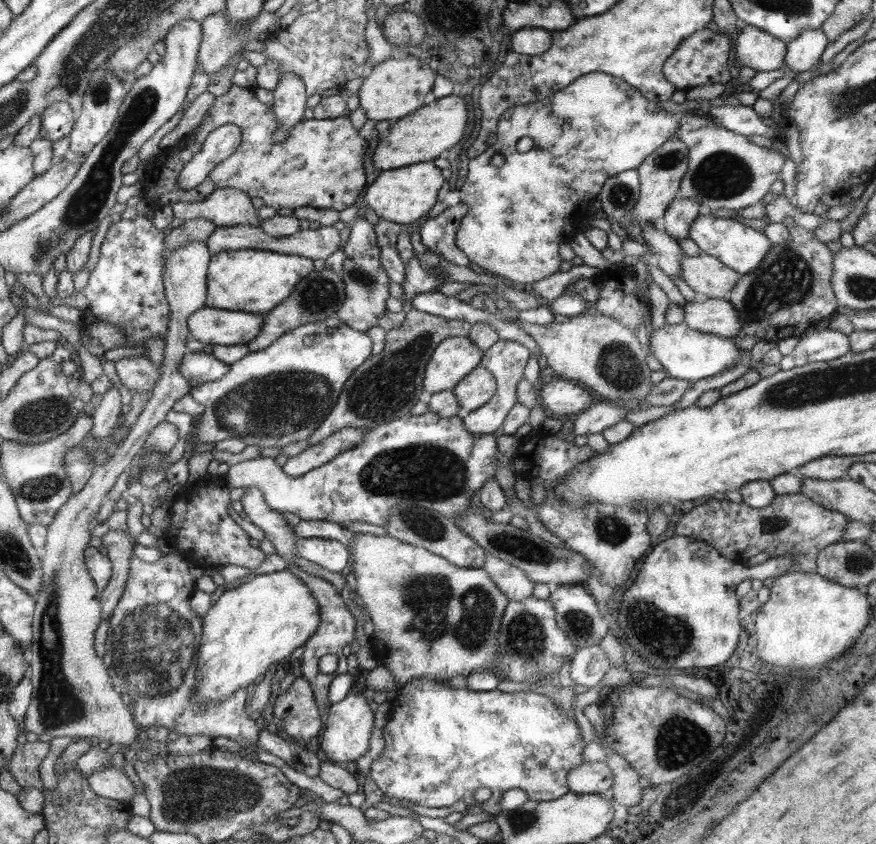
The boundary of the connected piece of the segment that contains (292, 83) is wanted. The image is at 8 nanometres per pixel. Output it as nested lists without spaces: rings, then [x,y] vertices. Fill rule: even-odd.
[[[288,72],[279,76],[278,86],[273,90],[272,112],[280,122],[275,140],[282,142],[291,134],[292,128],[302,122],[306,110],[306,84],[302,76]]]

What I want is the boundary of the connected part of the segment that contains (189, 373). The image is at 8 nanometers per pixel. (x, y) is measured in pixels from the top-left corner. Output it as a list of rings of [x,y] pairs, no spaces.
[[[202,352],[189,353],[180,364],[180,373],[187,380],[196,380],[199,385],[221,380],[229,372],[230,365],[225,364],[212,354]]]

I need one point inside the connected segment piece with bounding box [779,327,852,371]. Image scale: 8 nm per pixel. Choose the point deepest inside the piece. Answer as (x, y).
(815, 345)

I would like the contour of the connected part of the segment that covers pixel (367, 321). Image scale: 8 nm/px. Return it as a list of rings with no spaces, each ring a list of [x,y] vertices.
[[[366,218],[356,220],[350,224],[350,234],[344,246],[346,260],[343,263],[343,277],[346,285],[346,302],[336,311],[334,315],[340,318],[344,325],[360,332],[370,331],[372,327],[378,327],[378,320],[386,312],[386,300],[390,296],[390,279],[387,269],[382,265],[382,249],[379,247],[372,225]]]

